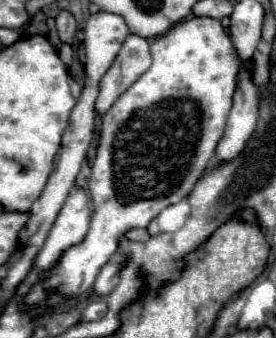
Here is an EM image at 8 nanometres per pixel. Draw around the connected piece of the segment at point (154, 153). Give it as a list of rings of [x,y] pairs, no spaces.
[[[215,18],[183,20],[163,36],[151,40],[151,56],[151,68],[119,96],[111,110],[103,114],[101,140],[89,180],[89,190],[93,198],[93,220],[87,236],[83,238],[83,242],[67,248],[57,260],[57,264],[45,270],[43,278],[35,280],[29,292],[19,300],[19,308],[23,312],[31,308],[43,310],[37,320],[43,320],[45,314],[57,312],[57,306],[47,304],[51,294],[57,294],[63,300],[85,294],[93,286],[97,272],[117,252],[117,240],[131,228],[147,228],[147,224],[163,208],[181,202],[193,190],[197,180],[203,176],[207,164],[215,156],[217,142],[223,136],[225,120],[231,110],[231,98],[235,92],[241,62],[237,60],[233,44],[229,44],[229,36],[225,34],[221,22]]]

